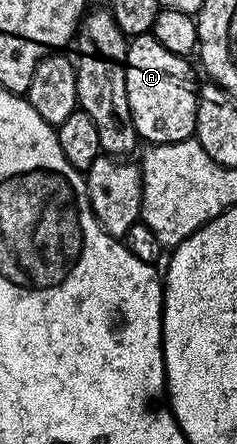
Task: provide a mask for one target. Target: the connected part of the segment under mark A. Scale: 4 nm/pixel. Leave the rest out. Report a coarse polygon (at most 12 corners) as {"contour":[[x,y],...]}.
{"contour":[[151,33],[127,44],[133,124],[147,144],[195,133],[199,91]]}

